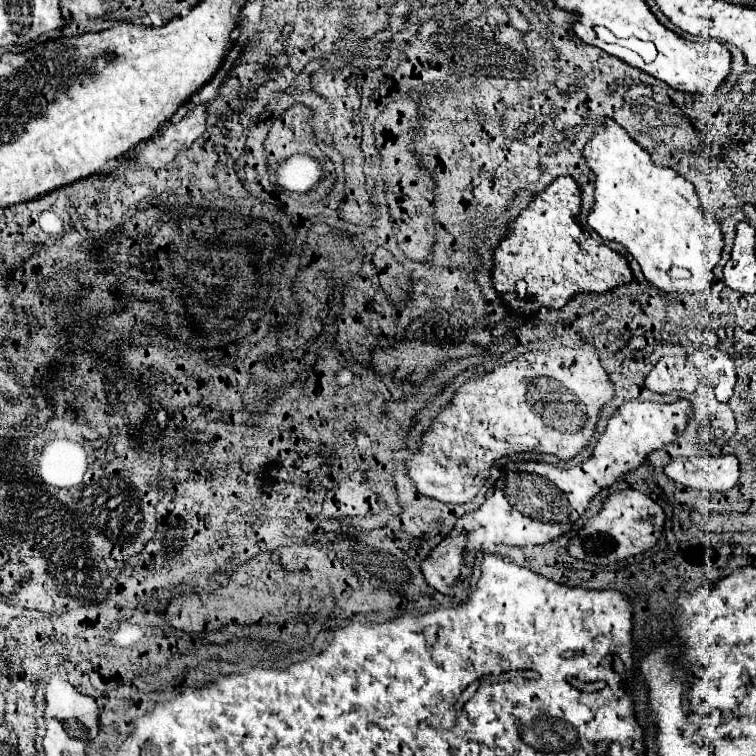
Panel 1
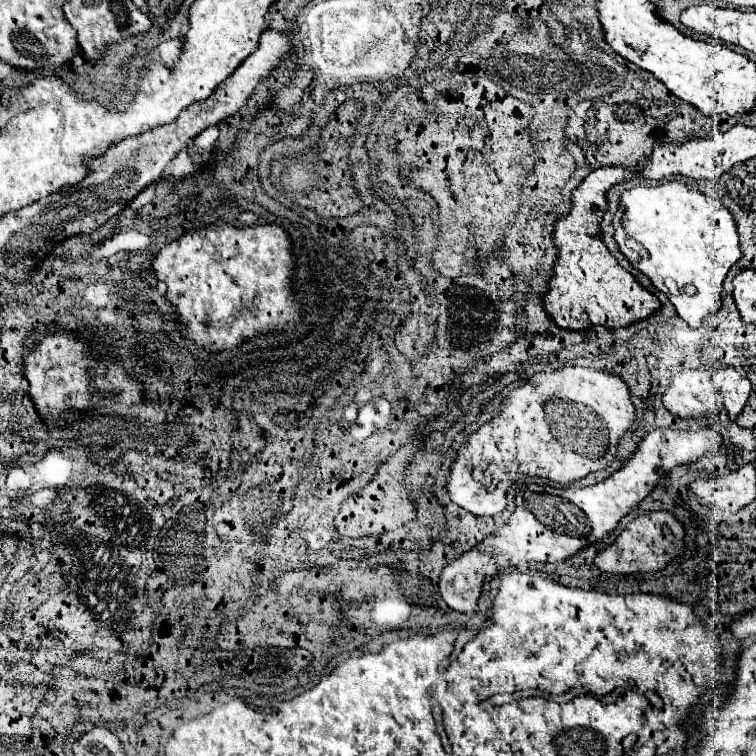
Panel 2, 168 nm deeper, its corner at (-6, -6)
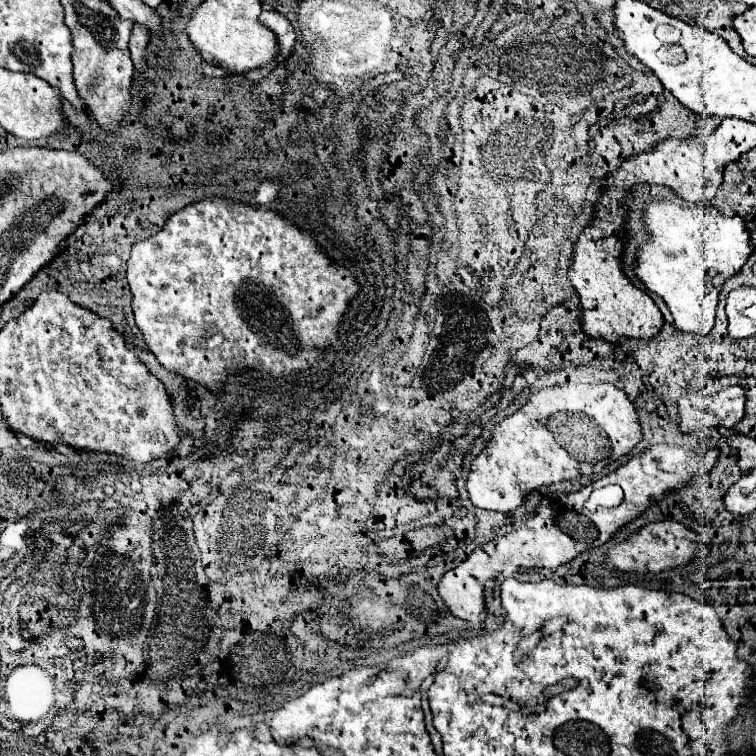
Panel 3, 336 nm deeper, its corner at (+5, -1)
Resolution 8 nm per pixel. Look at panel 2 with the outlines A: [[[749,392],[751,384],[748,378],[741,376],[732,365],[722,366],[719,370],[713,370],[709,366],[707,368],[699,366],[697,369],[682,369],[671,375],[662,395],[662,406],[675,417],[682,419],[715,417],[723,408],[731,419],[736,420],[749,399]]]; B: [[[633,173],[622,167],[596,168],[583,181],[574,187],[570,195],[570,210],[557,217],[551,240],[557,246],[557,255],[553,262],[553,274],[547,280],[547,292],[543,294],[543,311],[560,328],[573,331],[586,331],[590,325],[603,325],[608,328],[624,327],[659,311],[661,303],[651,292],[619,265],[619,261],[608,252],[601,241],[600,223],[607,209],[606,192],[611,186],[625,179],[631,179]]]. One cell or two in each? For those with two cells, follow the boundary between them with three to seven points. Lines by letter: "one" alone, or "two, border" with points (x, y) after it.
A: one
B: one

